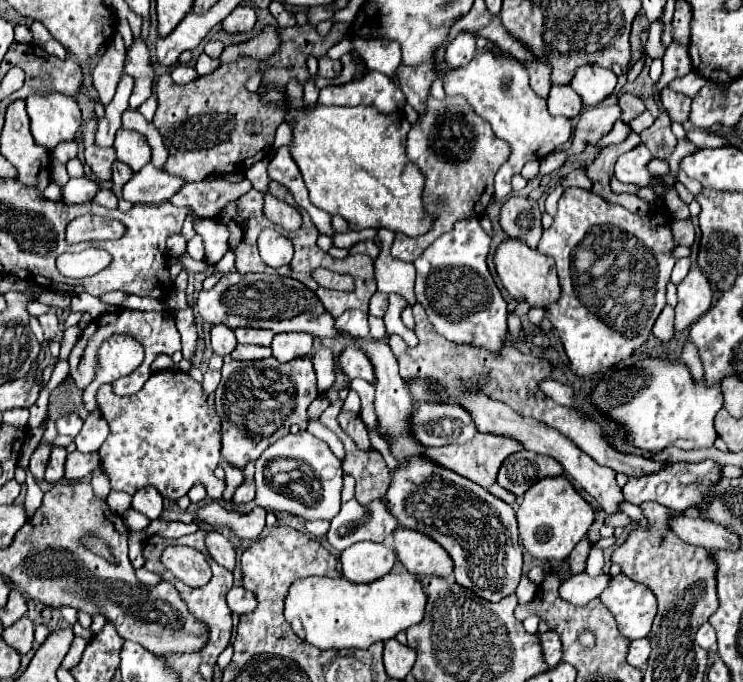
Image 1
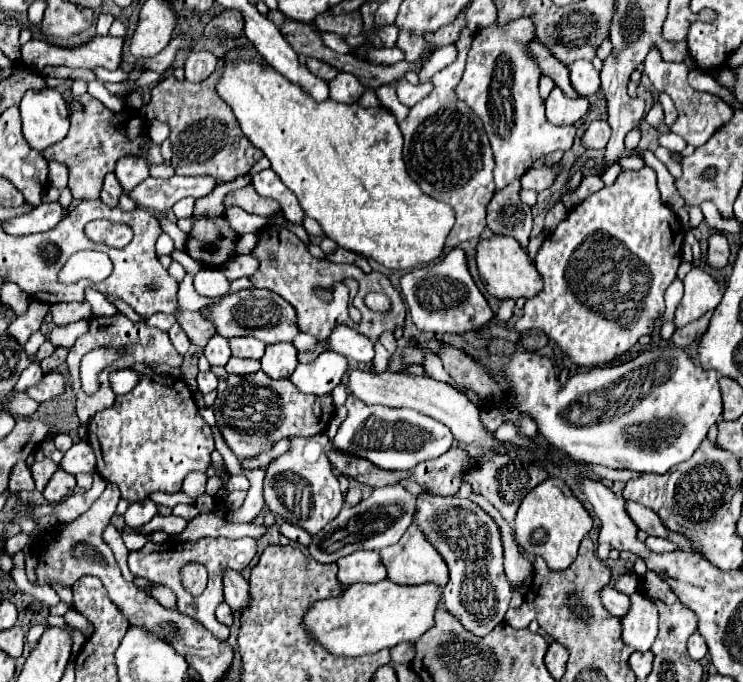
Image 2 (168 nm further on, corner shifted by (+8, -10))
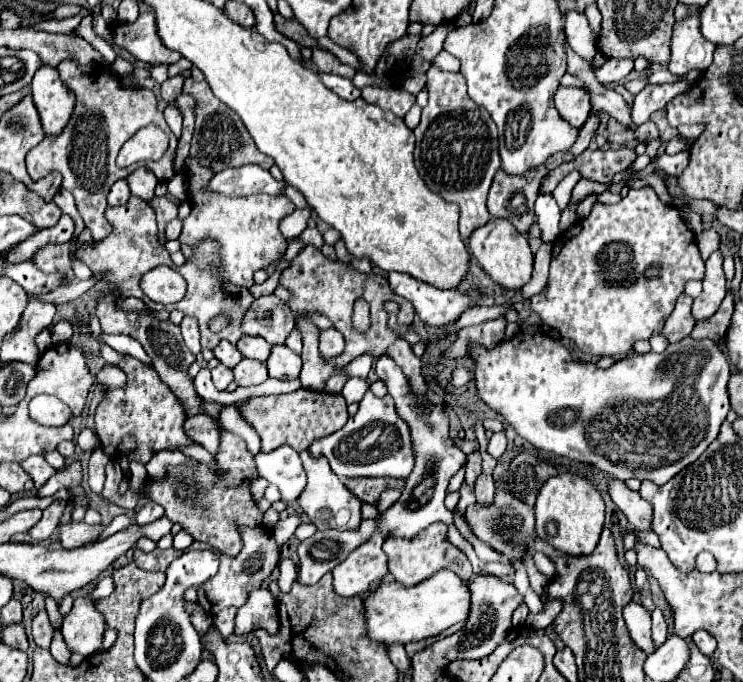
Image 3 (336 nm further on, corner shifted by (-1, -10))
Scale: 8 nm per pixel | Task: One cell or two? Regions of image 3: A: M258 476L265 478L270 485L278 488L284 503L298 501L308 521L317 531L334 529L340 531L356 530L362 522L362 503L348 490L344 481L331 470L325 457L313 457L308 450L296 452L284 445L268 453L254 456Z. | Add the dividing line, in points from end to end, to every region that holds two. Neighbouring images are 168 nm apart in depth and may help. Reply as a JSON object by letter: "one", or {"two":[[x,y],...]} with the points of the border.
{"A":{"two":[[299,453],[306,483],[297,498],[298,500]]}}

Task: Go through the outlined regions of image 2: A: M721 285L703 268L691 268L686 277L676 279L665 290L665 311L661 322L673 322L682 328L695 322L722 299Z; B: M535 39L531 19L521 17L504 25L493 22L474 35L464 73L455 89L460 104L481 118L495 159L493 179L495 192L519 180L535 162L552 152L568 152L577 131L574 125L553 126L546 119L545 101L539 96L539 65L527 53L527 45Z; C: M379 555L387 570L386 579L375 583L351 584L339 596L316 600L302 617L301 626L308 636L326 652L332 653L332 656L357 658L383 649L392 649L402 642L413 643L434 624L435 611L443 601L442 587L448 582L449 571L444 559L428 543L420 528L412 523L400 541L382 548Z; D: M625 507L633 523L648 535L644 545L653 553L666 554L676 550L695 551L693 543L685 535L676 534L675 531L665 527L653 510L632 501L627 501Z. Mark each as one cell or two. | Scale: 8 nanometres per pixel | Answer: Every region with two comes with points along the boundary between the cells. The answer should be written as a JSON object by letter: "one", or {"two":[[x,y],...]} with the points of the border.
{"A":{"two":[[683,279],[682,297],[675,308],[672,321]]},"B":"one","C":{"two":[[387,578],[399,584],[433,582],[441,588]]},"D":{"two":[[648,536],[658,535],[664,537],[682,549]]}}

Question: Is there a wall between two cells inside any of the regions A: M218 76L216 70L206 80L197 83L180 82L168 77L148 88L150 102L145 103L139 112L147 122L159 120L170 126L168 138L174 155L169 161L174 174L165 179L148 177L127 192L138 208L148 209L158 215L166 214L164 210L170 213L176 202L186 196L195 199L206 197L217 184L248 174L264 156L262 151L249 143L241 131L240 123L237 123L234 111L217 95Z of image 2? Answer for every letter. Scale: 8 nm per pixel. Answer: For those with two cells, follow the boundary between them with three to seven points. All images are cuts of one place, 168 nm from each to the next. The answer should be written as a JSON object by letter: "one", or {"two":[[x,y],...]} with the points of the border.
{"A":{"two":[[174,173],[186,176],[208,175],[218,183]]}}

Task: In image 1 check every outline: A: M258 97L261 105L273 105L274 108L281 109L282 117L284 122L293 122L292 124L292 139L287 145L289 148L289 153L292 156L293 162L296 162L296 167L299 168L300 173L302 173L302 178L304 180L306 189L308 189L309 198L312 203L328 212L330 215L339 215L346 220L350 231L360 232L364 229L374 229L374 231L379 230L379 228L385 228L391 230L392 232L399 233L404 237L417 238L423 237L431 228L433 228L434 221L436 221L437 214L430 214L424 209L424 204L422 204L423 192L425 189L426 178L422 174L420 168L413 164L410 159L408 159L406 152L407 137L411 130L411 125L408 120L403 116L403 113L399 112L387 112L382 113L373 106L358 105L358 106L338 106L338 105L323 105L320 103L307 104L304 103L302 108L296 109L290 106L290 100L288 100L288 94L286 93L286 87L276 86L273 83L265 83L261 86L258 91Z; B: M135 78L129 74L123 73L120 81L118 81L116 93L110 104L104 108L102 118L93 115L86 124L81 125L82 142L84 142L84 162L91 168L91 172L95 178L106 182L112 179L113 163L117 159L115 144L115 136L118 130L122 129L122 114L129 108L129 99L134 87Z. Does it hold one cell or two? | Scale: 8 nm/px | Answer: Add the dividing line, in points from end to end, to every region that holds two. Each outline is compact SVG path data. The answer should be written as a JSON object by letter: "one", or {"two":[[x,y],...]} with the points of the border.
{"A":"one","B":{"two":[[99,118],[94,135],[95,143],[99,146],[112,147]]}}

